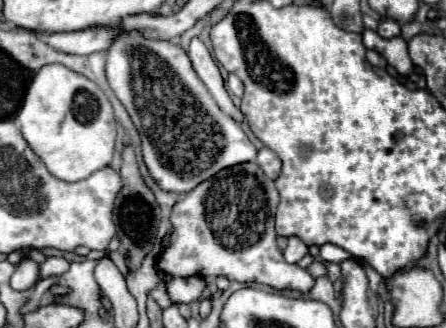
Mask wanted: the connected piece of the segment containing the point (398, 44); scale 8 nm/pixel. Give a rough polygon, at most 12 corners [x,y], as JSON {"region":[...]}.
{"region":[[365,31],[363,41],[379,51],[401,75],[413,71],[407,43],[401,37],[383,39]]}

